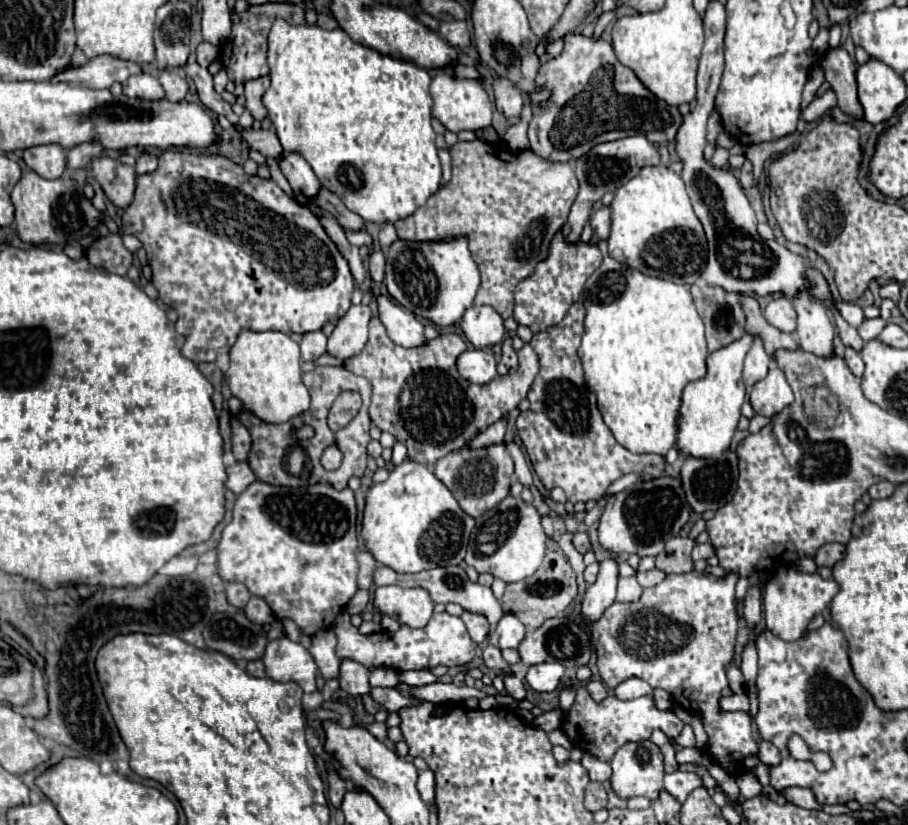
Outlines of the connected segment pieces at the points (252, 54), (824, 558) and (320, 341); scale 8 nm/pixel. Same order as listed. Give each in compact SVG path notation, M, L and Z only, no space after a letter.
M264 3L264 5L250 5L250 9L238 13L238 23L232 25L232 33L226 39L226 43L220 47L220 61L224 69L228 71L230 79L234 83L246 83L258 77L268 75L268 33L274 23L274 19L282 17L292 25L304 23L304 5L292 5L292 3Z
M828 543L828 545L818 549L814 561L816 561L816 565L834 567L844 555L846 555L846 545L842 545L842 543Z
M312 331L312 333L304 333L302 335L302 343L300 343L300 351L302 351L302 361L316 361L318 357L326 355L326 343L328 337L322 331Z

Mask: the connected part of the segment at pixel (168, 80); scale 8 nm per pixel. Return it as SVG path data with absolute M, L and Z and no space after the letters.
M164 69L160 73L160 83L162 83L164 91L166 91L168 101L182 101L186 97L186 93L188 93L188 83L178 71Z

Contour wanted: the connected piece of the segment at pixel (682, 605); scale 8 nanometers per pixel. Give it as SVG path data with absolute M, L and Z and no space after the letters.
M706 571L670 573L666 579L632 603L612 603L600 619L590 621L576 607L570 617L584 621L596 641L598 671L610 689L628 677L640 677L654 689L660 687L686 711L702 717L708 733L708 755L718 763L742 763L746 755L758 753L752 739L750 715L744 711L722 713L718 709L720 691L728 685L724 667L732 663L738 629L734 585L736 573L714 577Z

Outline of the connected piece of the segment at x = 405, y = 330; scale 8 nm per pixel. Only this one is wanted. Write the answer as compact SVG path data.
M378 295L378 311L380 321L384 323L388 337L400 347L420 347L426 343L424 325L416 319L416 315L402 305L396 305L392 299Z

